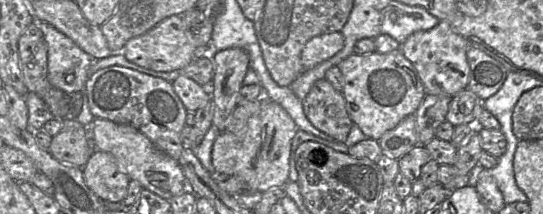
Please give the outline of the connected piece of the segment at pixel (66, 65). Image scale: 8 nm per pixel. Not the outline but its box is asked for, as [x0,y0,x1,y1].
[38,23,95,128]

